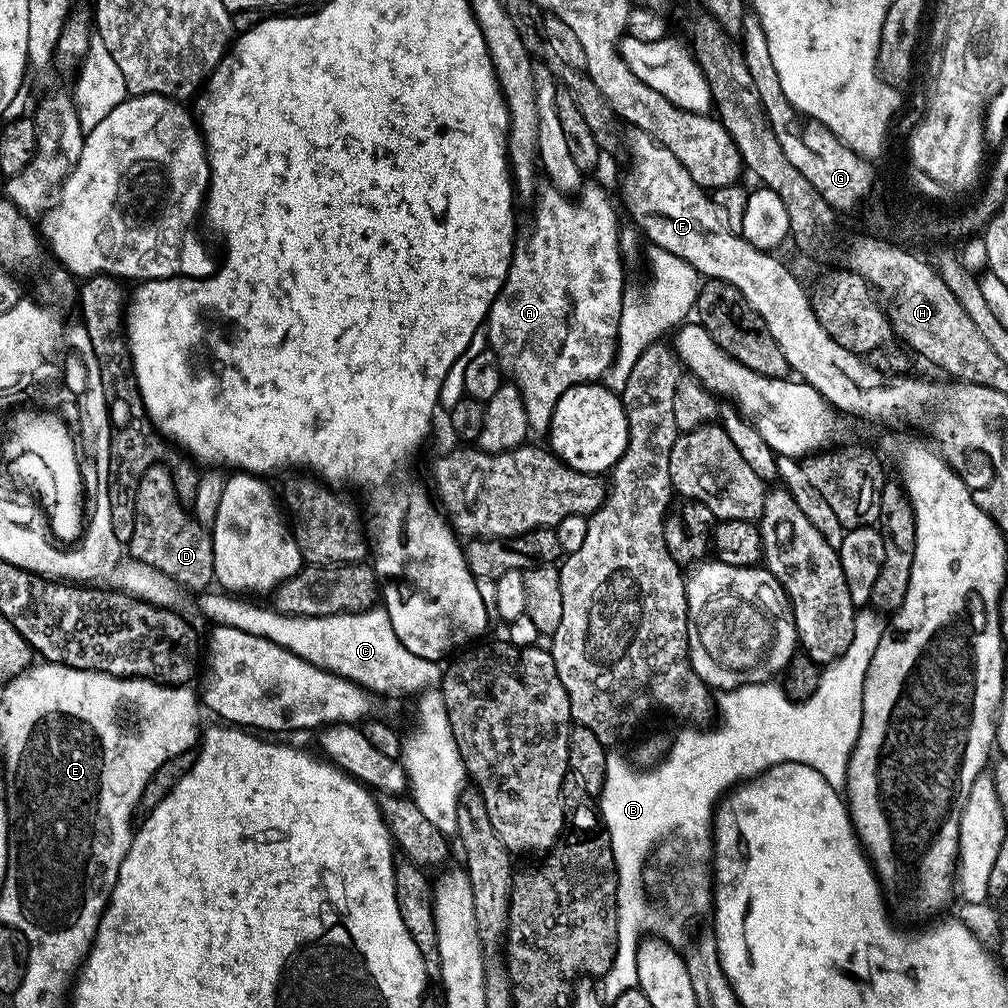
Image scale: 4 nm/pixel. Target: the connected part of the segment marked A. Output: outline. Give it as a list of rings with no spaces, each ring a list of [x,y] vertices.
[[[585,183],[575,197],[576,204],[571,204],[569,197],[565,193],[559,192],[557,188],[548,186],[544,192],[541,191],[535,197],[536,217],[532,220],[532,229],[528,232],[528,237],[524,240],[524,245],[517,247],[512,253],[512,264],[508,267],[508,276],[504,279],[504,285],[500,287],[499,294],[494,298],[492,309],[488,312],[486,321],[487,347],[496,355],[501,369],[510,377],[511,383],[518,386],[522,394],[522,402],[526,402],[526,418],[529,429],[533,433],[547,433],[554,406],[558,406],[558,398],[574,384],[586,384],[596,382],[603,377],[612,359],[616,357],[616,339],[618,338],[618,326],[620,325],[620,315],[624,305],[626,289],[624,289],[624,267],[626,261],[620,254],[620,229],[622,221],[616,217],[616,208],[612,205],[612,200],[608,197],[608,192],[604,188],[599,188],[596,184]]]

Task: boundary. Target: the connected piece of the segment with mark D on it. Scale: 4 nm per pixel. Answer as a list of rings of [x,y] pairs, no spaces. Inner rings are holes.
[[[160,464],[150,466],[138,482],[134,534],[126,542],[126,548],[132,551],[129,552],[131,559],[166,574],[185,591],[200,594],[215,581],[214,550],[209,529],[202,527],[191,511],[181,504],[170,470]]]

